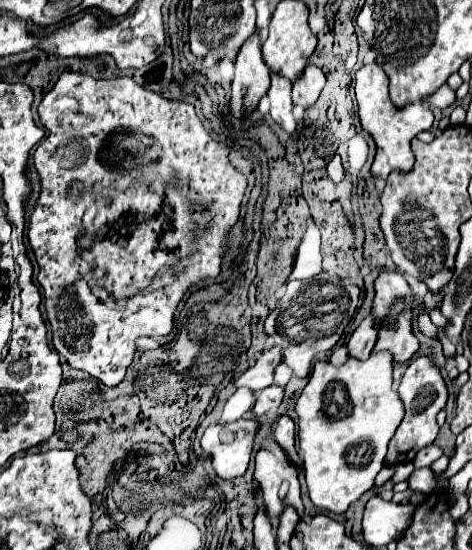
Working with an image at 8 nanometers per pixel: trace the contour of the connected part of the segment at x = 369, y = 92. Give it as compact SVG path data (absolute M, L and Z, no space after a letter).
M377 63L365 65L355 73L355 95L357 95L357 105L359 105L359 123L361 123L363 131L367 131L377 145L377 155L371 165L371 175L381 177L381 179L387 179L387 175L391 171L401 171L401 173L411 171L415 157L411 153L409 143L417 133L429 129L433 123L433 113L423 103L411 103L401 111L393 109L395 105L389 101L387 85L389 85L387 75L383 73L383 69Z

